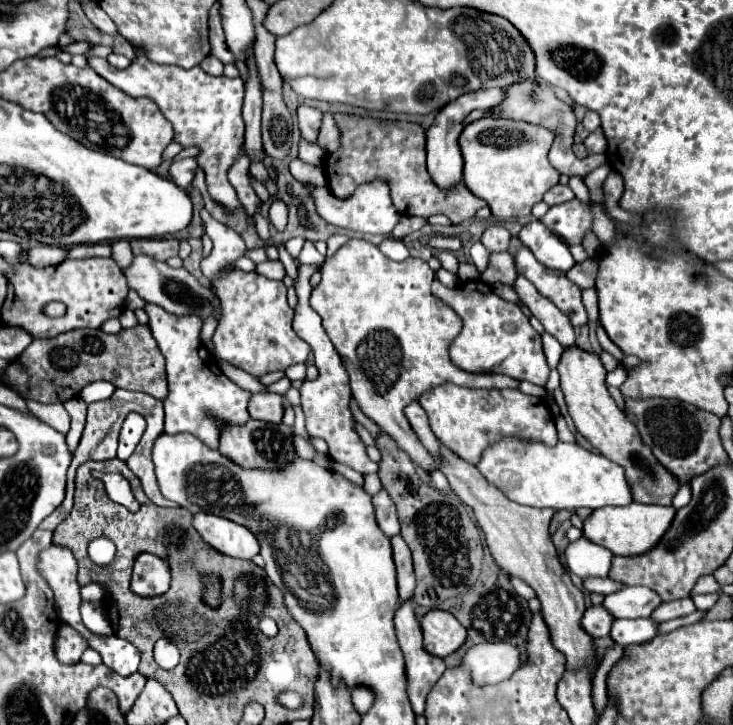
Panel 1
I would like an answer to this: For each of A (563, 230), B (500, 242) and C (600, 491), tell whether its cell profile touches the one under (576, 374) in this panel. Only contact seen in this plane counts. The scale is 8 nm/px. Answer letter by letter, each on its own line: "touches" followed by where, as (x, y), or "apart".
A: apart
B: apart
C: touches (623, 470)

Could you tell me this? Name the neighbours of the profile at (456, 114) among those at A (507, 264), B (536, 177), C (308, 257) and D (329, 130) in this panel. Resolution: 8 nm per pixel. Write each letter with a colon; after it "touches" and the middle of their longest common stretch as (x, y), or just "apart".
A: apart
B: touches (461, 153)
C: apart
D: apart

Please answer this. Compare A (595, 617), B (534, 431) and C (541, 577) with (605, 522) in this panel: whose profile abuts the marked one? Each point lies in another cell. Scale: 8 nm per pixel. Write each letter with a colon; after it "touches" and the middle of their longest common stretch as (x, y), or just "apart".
A: apart
B: apart
C: apart

